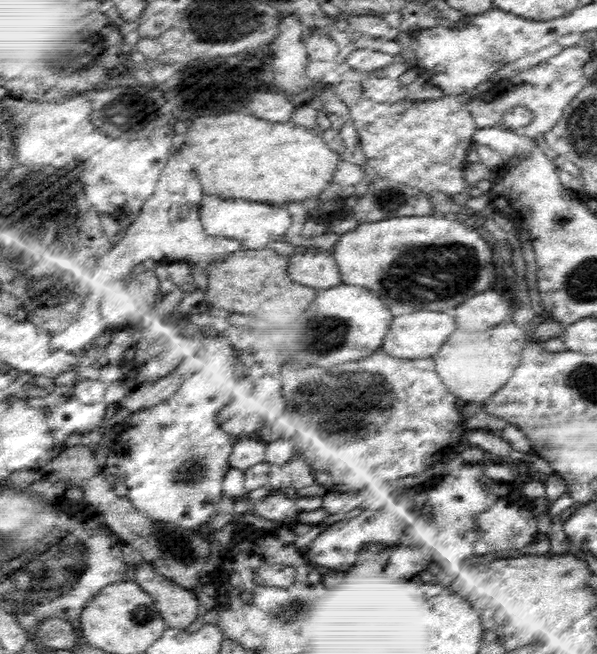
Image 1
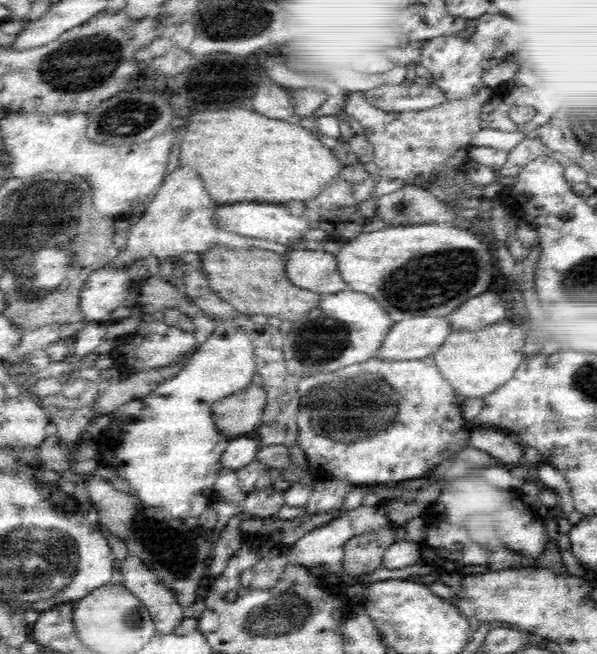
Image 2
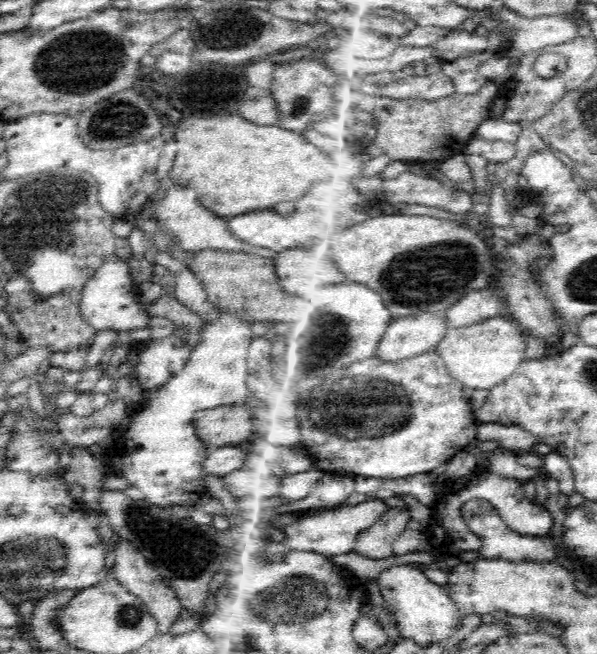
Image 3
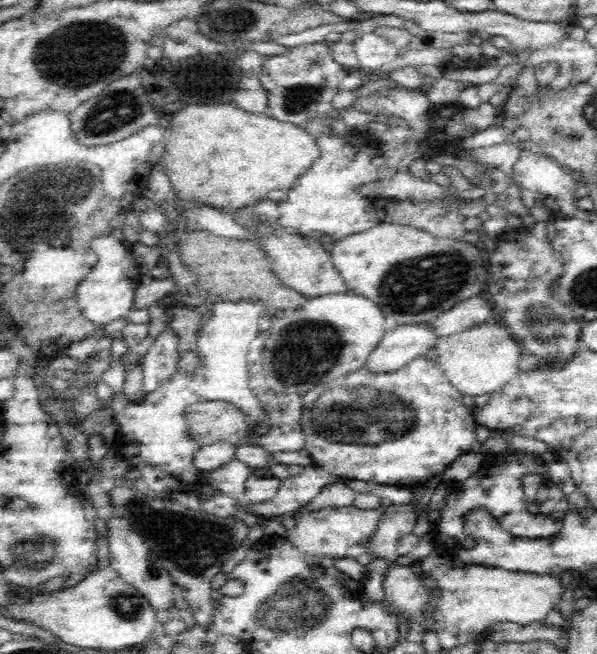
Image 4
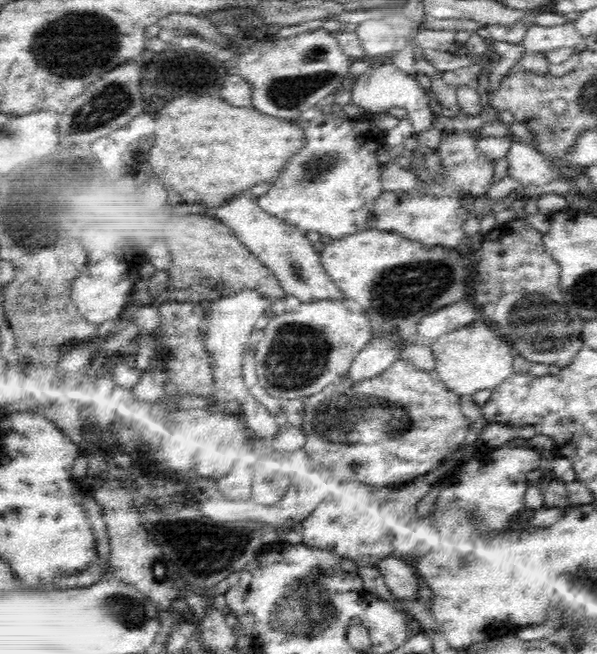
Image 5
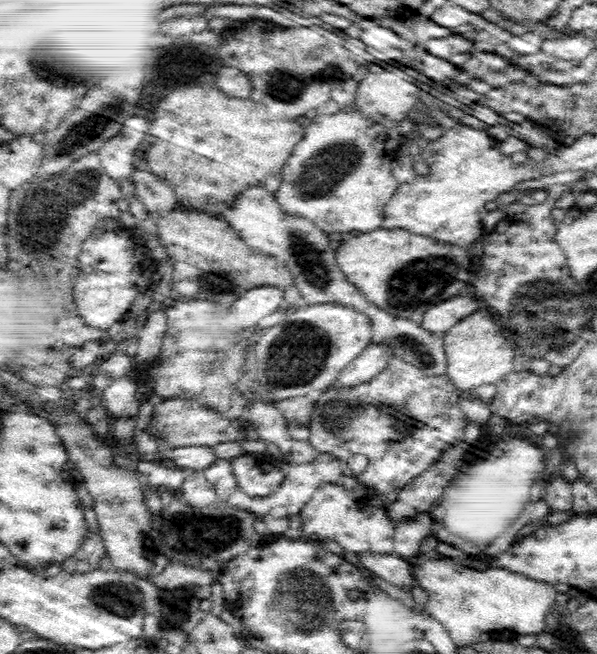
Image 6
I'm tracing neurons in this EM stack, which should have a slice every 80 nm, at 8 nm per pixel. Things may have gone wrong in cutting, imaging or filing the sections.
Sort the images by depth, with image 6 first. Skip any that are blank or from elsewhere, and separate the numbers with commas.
6, 5, 4, 3, 2, 1

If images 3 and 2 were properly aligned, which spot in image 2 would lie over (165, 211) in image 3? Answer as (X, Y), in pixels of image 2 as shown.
(164, 202)

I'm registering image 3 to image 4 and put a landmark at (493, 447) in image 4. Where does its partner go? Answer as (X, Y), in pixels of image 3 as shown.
(494, 440)

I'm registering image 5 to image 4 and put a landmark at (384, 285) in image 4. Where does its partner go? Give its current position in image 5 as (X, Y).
(374, 289)

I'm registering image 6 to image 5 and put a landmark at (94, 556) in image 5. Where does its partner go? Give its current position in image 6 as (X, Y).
(93, 547)

